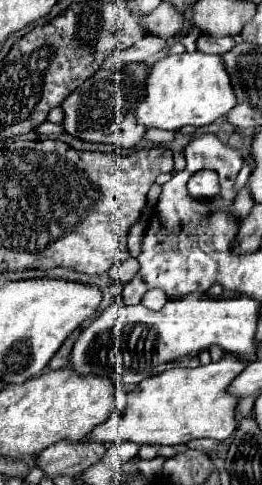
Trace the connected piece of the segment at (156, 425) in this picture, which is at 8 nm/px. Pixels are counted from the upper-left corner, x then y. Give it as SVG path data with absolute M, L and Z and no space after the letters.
M222 356L222 360L210 362L206 366L172 368L158 376L150 376L126 394L124 410L116 408L90 432L86 442L176 446L188 444L194 438L224 440L236 430L234 408L238 402L238 398L228 394L226 388L238 376L238 372L242 372L242 368L246 368L242 360L234 360L234 356Z

